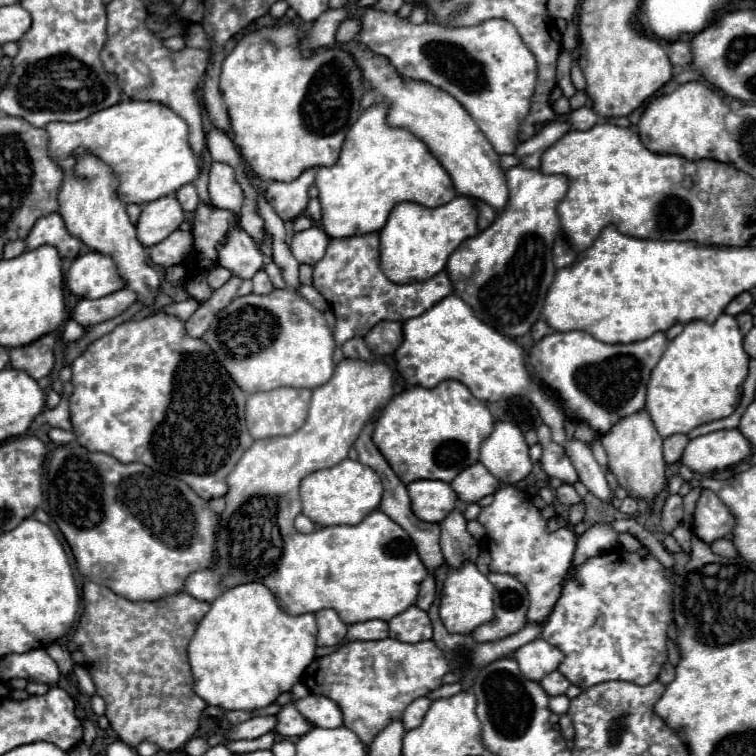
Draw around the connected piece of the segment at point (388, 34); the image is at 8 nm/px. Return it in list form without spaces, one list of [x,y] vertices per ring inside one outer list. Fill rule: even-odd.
[[[369,7],[361,19],[361,29],[355,35],[355,43],[363,43],[375,55],[385,57],[403,79],[423,81],[429,83],[451,97],[455,97],[467,113],[475,119],[479,129],[485,133],[489,143],[499,155],[515,153],[519,145],[519,125],[525,121],[531,109],[531,97],[537,85],[537,61],[533,53],[525,47],[523,39],[519,37],[517,29],[505,19],[487,19],[473,27],[445,27],[441,23],[411,23],[407,17],[399,17],[397,13],[387,13],[381,9]]]

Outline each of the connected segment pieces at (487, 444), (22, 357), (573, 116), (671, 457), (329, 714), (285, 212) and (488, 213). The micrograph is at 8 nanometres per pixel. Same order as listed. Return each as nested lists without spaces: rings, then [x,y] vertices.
[[[499,421],[499,423],[495,423],[491,435],[481,443],[479,461],[503,485],[515,485],[515,483],[523,481],[533,469],[527,449],[529,447],[523,439],[521,429],[513,423]]]
[[[43,335],[37,341],[23,345],[23,347],[13,347],[9,349],[11,365],[15,369],[27,371],[33,379],[41,379],[51,373],[55,357],[53,357],[53,345],[55,345],[55,335]]]
[[[581,107],[573,113],[569,113],[569,123],[573,129],[585,131],[585,129],[591,129],[593,125],[599,123],[599,115],[591,107]]]
[[[671,435],[671,437],[667,437],[663,441],[663,457],[665,457],[665,461],[669,465],[677,463],[681,459],[687,443],[689,443],[689,437],[687,435]]]
[[[307,695],[297,703],[299,713],[315,727],[341,727],[343,717],[341,709],[327,697],[321,695]]]
[[[307,169],[291,183],[279,183],[279,181],[269,183],[267,199],[275,207],[281,219],[289,221],[303,213],[309,201],[307,191],[313,185],[313,179],[315,179],[315,169]]]
[[[481,203],[479,205],[479,217],[477,217],[477,227],[479,227],[479,231],[483,231],[483,229],[487,229],[493,221],[491,219],[495,219],[495,211],[487,205],[487,203]]]

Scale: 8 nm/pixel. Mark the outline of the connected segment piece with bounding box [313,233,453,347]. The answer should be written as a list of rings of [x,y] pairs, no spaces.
[[[379,233],[331,239],[325,257],[313,265],[313,287],[325,297],[337,317],[337,325],[333,331],[337,347],[353,337],[365,337],[379,321],[403,323],[407,319],[413,319],[453,293],[453,283],[445,269],[427,281],[405,285],[389,281],[381,271]]]

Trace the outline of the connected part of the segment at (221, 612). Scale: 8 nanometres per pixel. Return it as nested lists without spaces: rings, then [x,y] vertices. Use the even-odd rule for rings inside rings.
[[[243,583],[243,585],[237,585],[237,587],[231,587],[231,589],[225,589],[221,597],[217,597],[213,603],[211,603],[211,609],[207,611],[207,615],[199,621],[197,625],[197,631],[189,643],[189,665],[191,665],[191,671],[193,671],[193,679],[195,679],[195,693],[207,701],[207,705],[217,705],[221,709],[243,709],[243,711],[253,711],[253,709],[261,709],[261,707],[267,707],[271,705],[281,693],[285,691],[291,691],[291,687],[299,681],[299,677],[303,675],[303,671],[307,669],[307,665],[315,659],[315,635],[317,635],[317,625],[315,625],[315,615],[313,613],[305,613],[305,615],[289,615],[285,613],[277,601],[275,601],[275,595],[263,585],[263,583]]]

